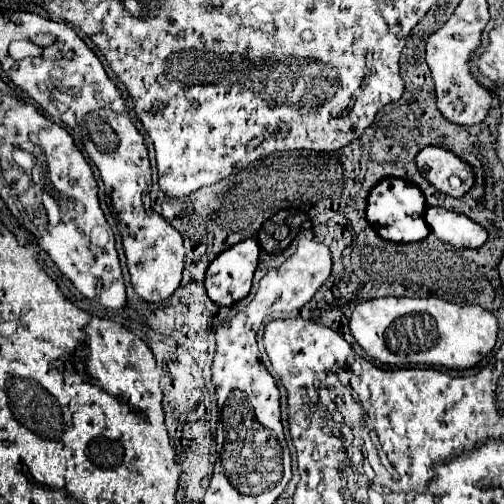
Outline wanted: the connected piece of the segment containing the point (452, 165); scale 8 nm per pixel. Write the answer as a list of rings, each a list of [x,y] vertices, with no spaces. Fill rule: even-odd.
[[[427,146],[417,154],[415,162],[417,162],[417,168],[425,174],[425,178],[435,188],[439,188],[441,192],[445,192],[453,198],[467,194],[475,184],[475,176],[471,172],[471,166],[467,162],[463,162],[459,156],[453,156],[453,152],[447,148]],[[451,176],[461,178],[459,188],[451,188],[451,184],[449,184]]]

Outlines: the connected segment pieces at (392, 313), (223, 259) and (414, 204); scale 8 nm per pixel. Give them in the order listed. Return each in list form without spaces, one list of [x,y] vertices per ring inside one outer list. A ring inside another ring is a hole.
[[[385,296],[361,302],[351,314],[349,328],[369,358],[391,366],[429,364],[465,370],[485,358],[497,340],[497,318],[489,310],[477,304],[453,304],[435,296]]]
[[[243,240],[231,250],[225,250],[211,262],[205,276],[205,290],[217,306],[233,306],[251,290],[253,272],[257,268],[259,244]]]
[[[385,178],[375,186],[367,200],[367,220],[377,230],[377,234],[391,242],[419,242],[429,236],[427,222],[423,220],[425,212],[423,192],[413,182],[401,178]]]

